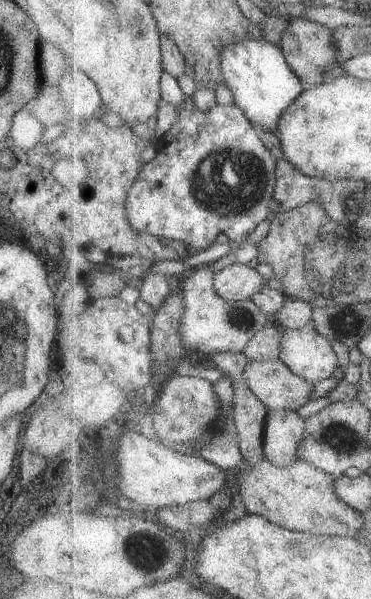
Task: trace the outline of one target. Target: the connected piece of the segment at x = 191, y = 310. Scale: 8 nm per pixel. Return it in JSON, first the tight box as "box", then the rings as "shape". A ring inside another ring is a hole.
{"box":[182,263,272,361],"shape":[[[212,263],[197,267],[196,272],[183,281],[185,313],[182,315],[183,343],[190,358],[203,361],[207,353],[222,351],[243,352],[249,342],[272,322],[252,299],[242,302],[227,301],[214,288],[215,269]]]}

